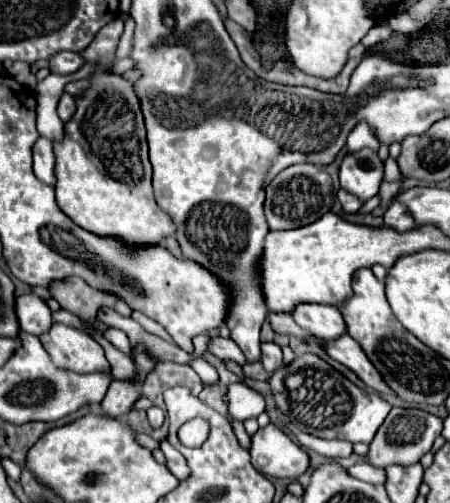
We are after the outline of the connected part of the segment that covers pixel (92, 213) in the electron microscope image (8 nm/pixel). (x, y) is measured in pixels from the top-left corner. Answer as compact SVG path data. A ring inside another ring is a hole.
M114 19L98 31L94 41L82 51L88 63L100 63L100 67L92 75L92 87L84 97L76 99L76 111L70 123L64 125L64 139L54 143L58 177L56 203L76 225L98 237L116 237L128 247L160 245L164 237L176 233L176 225L154 199L152 165L148 161L146 128L138 97L134 97L132 83L120 75L106 73L106 67L114 61L122 31L124 23ZM82 149L86 149L86 155Z

